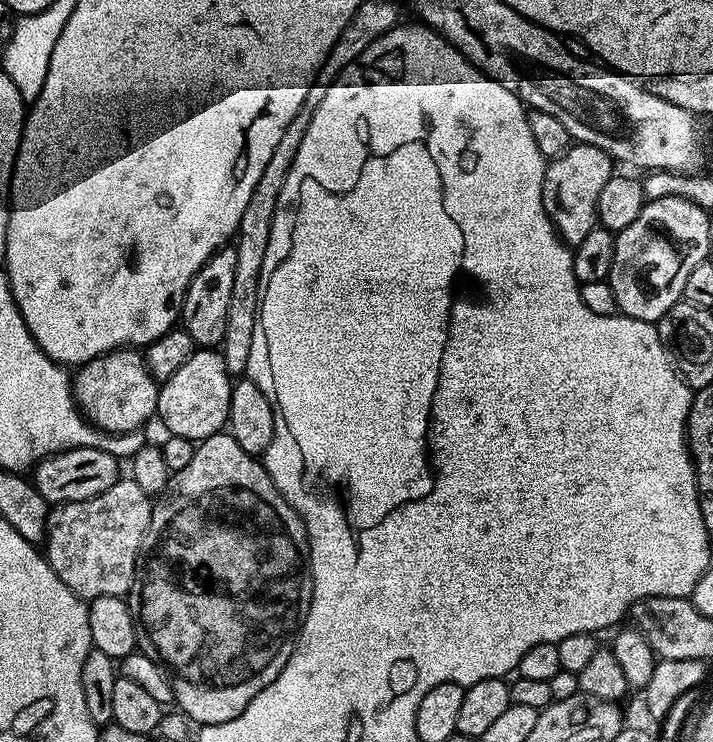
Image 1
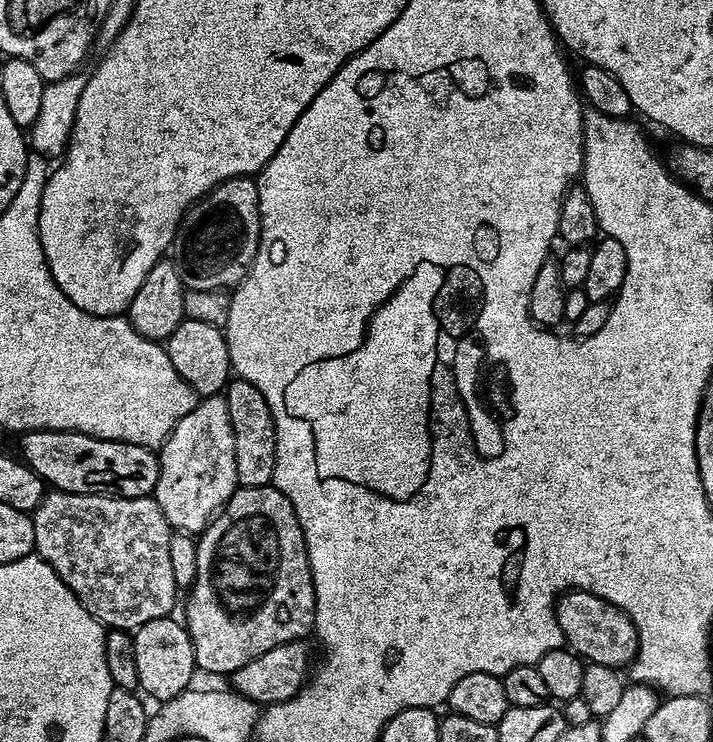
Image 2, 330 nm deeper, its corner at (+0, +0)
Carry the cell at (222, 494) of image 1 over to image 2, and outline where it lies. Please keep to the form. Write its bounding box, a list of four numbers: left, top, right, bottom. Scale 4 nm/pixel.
[186,486,316,674]

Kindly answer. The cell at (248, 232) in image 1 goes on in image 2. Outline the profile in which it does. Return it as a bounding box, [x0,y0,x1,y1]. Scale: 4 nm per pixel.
[154,395,238,534]

